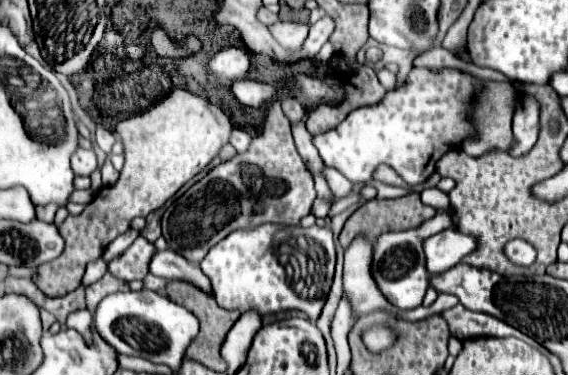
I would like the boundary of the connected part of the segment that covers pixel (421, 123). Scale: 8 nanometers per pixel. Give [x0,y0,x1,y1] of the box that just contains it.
[313,71,475,185]

